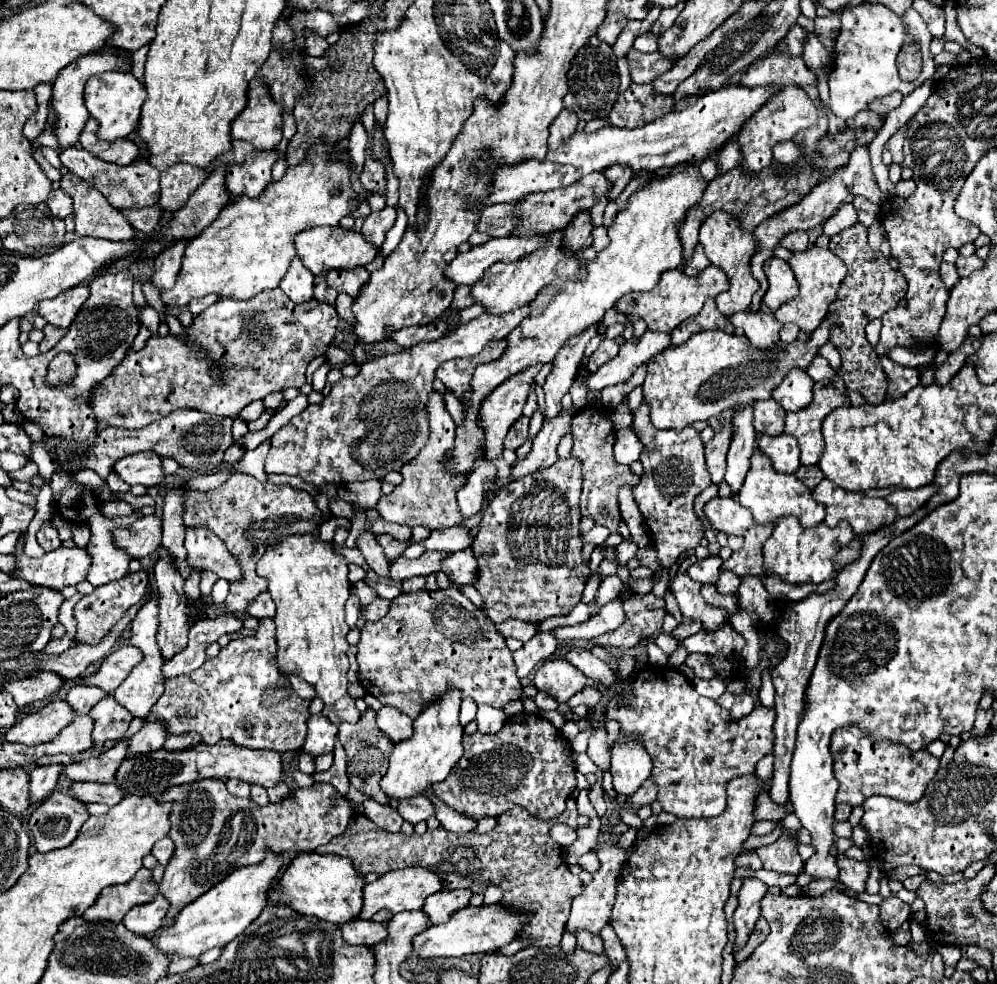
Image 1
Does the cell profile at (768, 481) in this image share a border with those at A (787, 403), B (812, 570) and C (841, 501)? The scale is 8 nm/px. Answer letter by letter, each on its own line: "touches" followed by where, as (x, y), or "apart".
A: apart
B: touches (799, 521)
C: touches (821, 502)

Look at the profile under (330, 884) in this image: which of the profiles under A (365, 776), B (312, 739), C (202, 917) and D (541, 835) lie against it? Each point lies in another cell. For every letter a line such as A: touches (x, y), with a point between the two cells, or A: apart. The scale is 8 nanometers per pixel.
A: apart
B: apart
C: touches (267, 893)
D: touches (342, 856)

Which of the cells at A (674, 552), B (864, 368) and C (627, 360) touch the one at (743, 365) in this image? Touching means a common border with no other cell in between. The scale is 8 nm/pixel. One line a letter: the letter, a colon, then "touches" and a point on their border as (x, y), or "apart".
A: touches (660, 428)
B: touches (829, 328)
C: touches (658, 354)

